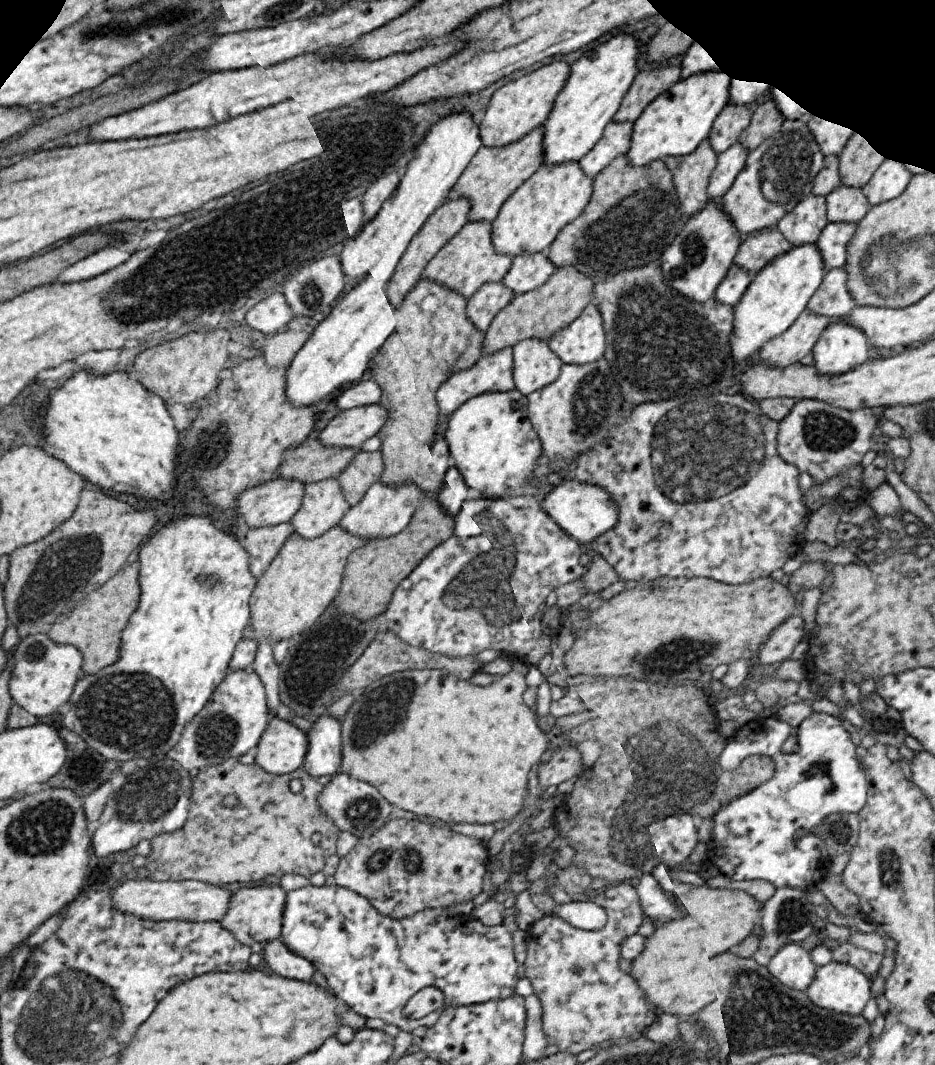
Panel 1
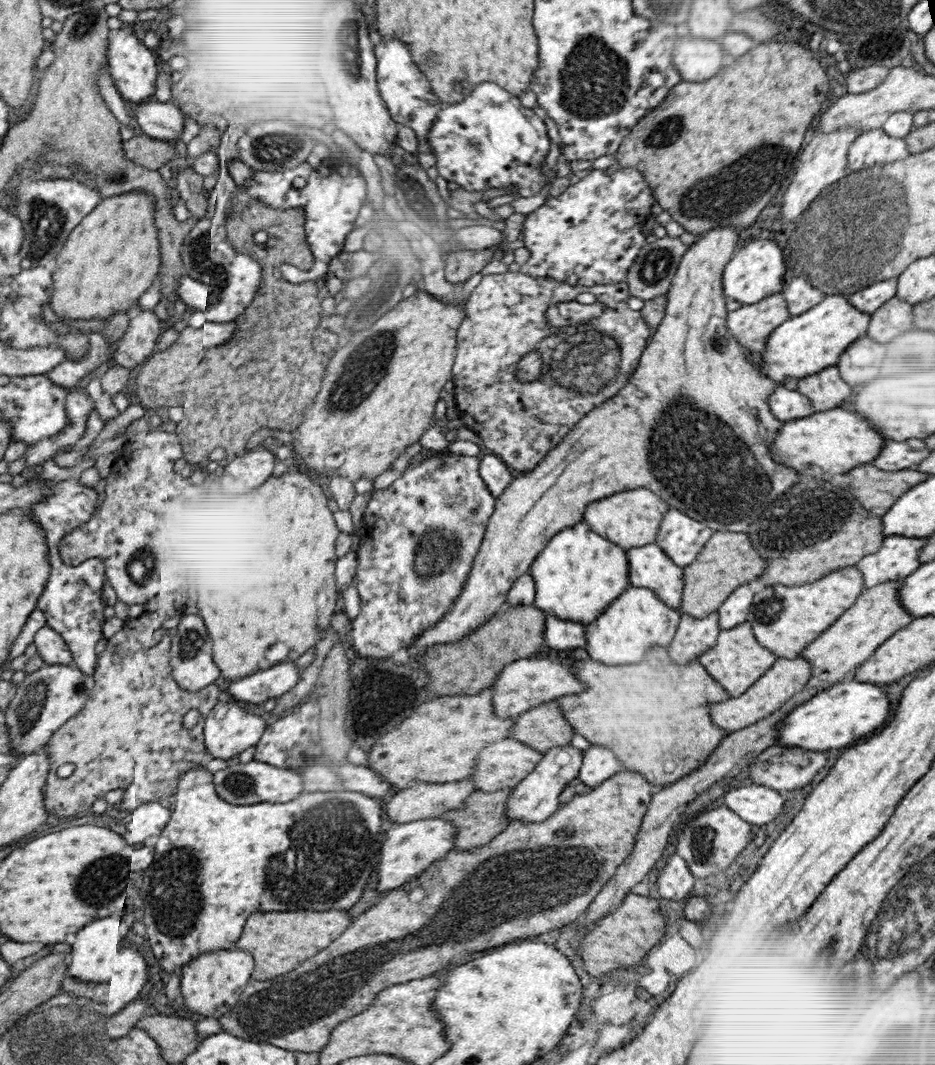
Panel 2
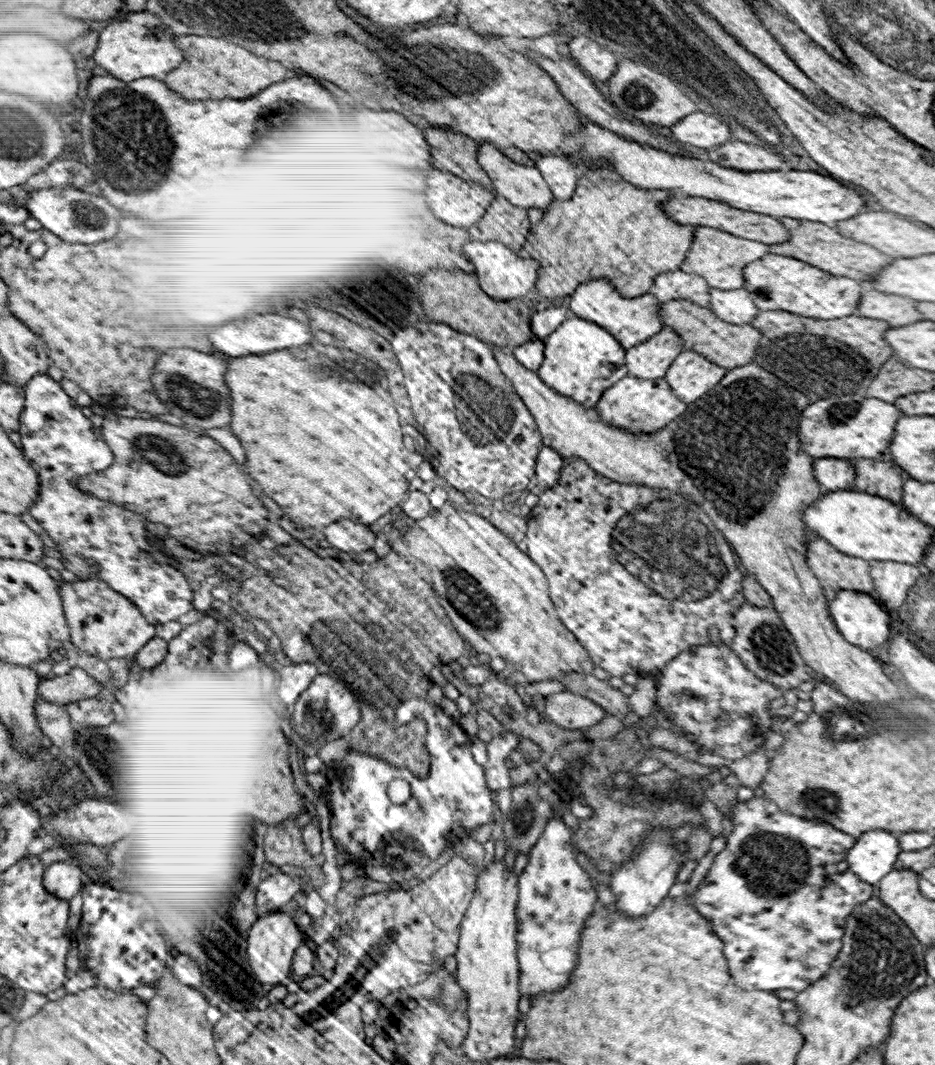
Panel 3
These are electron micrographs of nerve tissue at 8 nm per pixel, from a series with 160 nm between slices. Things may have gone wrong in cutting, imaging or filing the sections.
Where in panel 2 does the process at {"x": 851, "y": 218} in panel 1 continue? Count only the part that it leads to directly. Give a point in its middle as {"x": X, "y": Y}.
{"x": 885, "y": 323}

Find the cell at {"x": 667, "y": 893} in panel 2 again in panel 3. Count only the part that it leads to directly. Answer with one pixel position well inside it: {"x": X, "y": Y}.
{"x": 591, "y": 57}

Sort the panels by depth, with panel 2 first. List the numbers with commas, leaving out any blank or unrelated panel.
2, 3, 1

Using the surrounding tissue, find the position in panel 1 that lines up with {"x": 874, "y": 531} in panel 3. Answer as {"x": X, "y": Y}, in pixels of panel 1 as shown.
{"x": 800, "y": 271}

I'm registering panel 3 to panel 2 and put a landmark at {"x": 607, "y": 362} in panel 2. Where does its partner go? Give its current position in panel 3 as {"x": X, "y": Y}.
{"x": 686, "y": 547}

